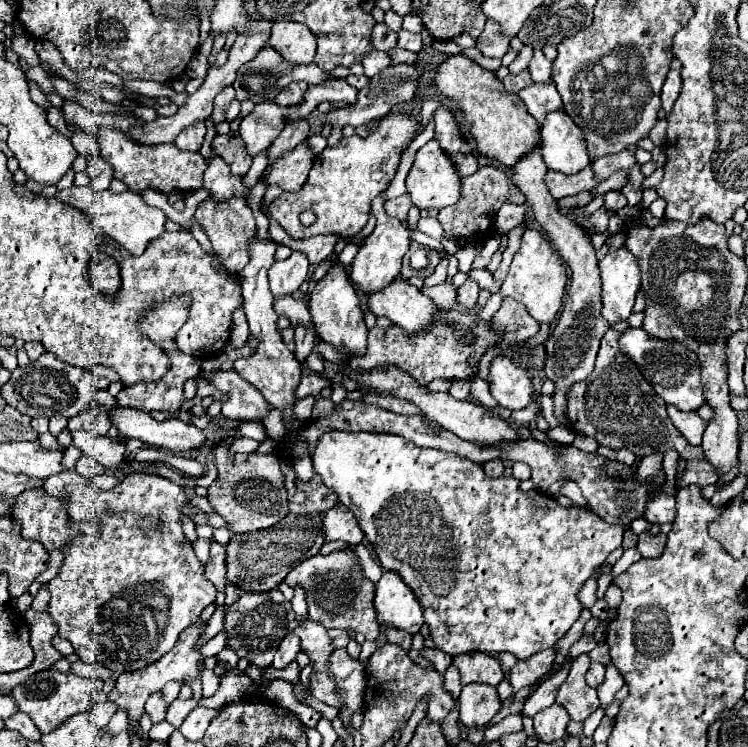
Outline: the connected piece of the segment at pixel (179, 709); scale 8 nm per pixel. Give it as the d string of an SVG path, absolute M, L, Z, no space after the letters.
M176 698L176 700L168 706L166 722L170 722L174 728L180 728L192 708L196 708L196 702L194 702L194 700L180 700L180 698Z

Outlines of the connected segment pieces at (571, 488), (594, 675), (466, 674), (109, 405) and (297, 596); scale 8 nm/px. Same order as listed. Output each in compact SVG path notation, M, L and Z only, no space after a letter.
M568 480L568 484L564 484L564 488L560 488L560 494L564 494L564 496L568 496L574 504L578 504L578 506L584 506L586 504L586 500L584 500L584 496L580 494L580 488L578 488L578 484L574 482L574 480Z
M592 662L590 668L588 668L588 672L586 672L586 682L592 688L598 688L604 682L604 674L606 674L606 666L598 664L598 662Z
M468 652L464 656L454 656L454 666L460 670L462 686L472 682L498 686L498 682L504 678L498 658L484 652Z
M99 390L95 392L94 396L96 396L98 404L106 408L106 410L111 410L114 406L118 406L115 397L113 397L107 390Z
M300 586L294 590L292 608L294 608L298 620L306 620L306 618L308 618L308 616L306 616L306 592L304 592Z

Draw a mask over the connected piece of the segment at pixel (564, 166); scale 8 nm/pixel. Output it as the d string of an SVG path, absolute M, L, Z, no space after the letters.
M564 110L550 112L540 128L542 158L548 168L562 174L576 174L590 164L582 130Z

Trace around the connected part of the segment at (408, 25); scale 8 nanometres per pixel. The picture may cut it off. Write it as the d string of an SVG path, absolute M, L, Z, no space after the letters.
M406 15L403 17L402 28L414 34L419 34L423 30L423 24L418 16Z

